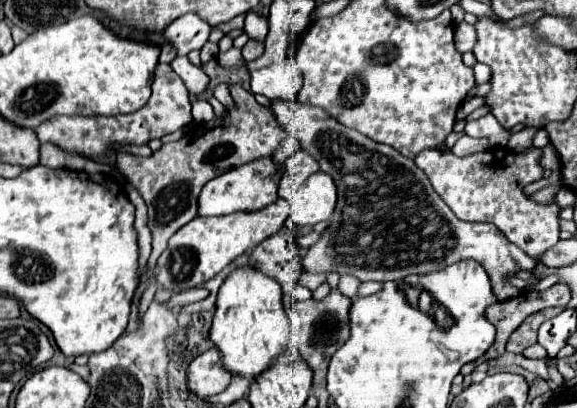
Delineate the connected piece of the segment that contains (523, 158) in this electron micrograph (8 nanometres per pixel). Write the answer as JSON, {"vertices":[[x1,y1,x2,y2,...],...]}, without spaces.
{"vertices":[[442,146,422,150,416,154,416,166,428,176,432,188,448,204,448,208,466,222,492,222,504,232,504,236,522,248,528,256,538,260,550,246,560,240,560,206,556,200,540,204,524,194,524,186,544,176,540,164,542,148,530,146,528,150,514,154,506,148,492,148,492,162,482,162,480,152,470,156,456,156]]}

